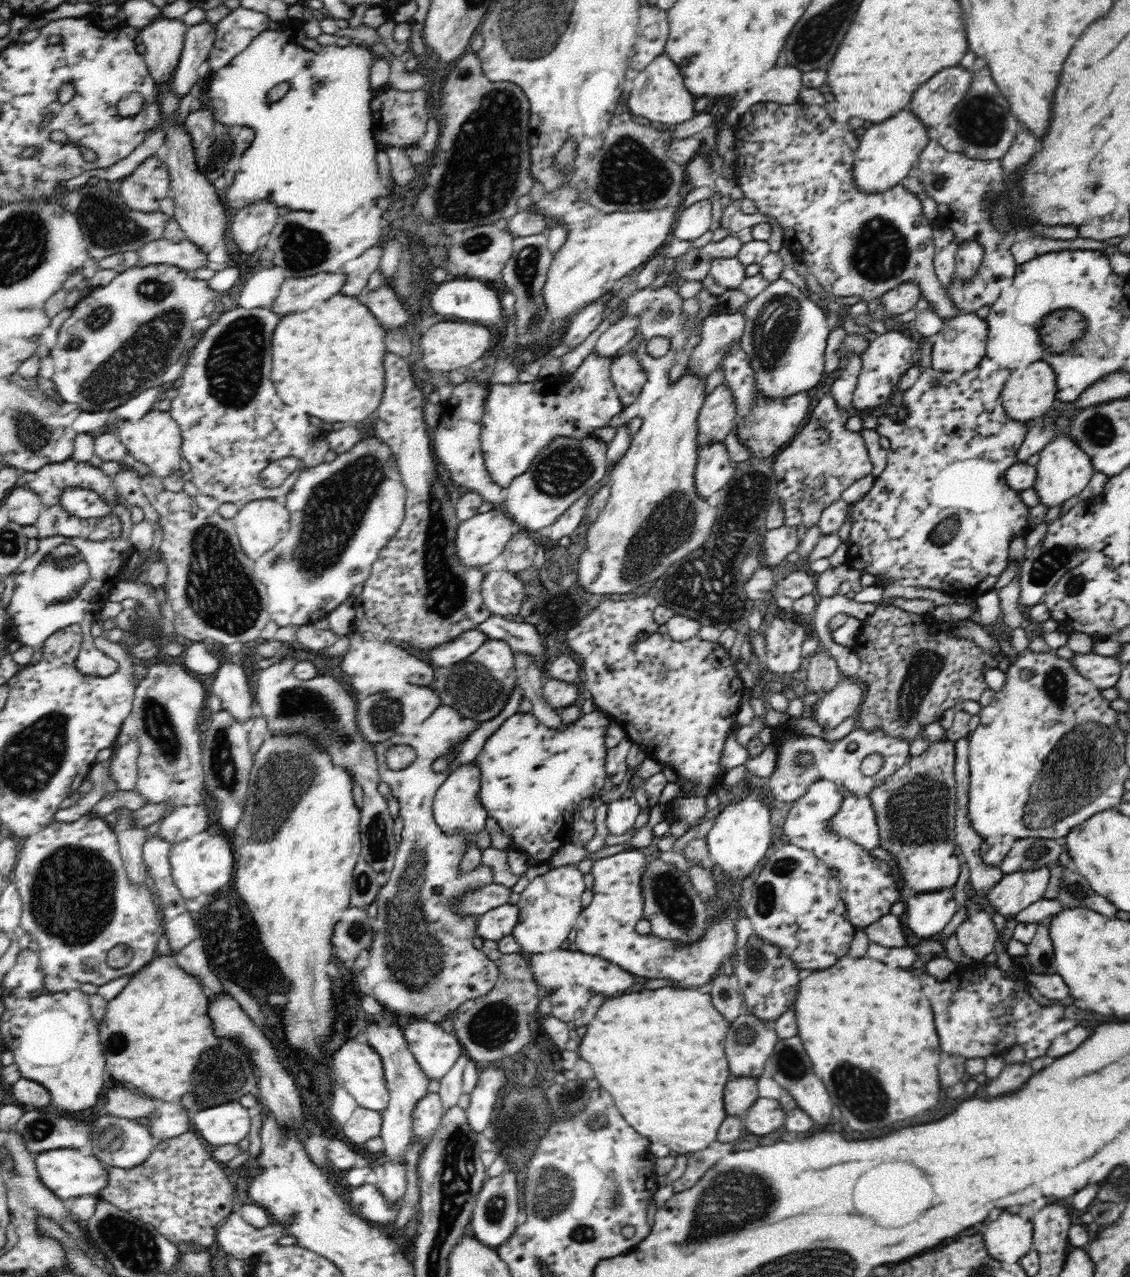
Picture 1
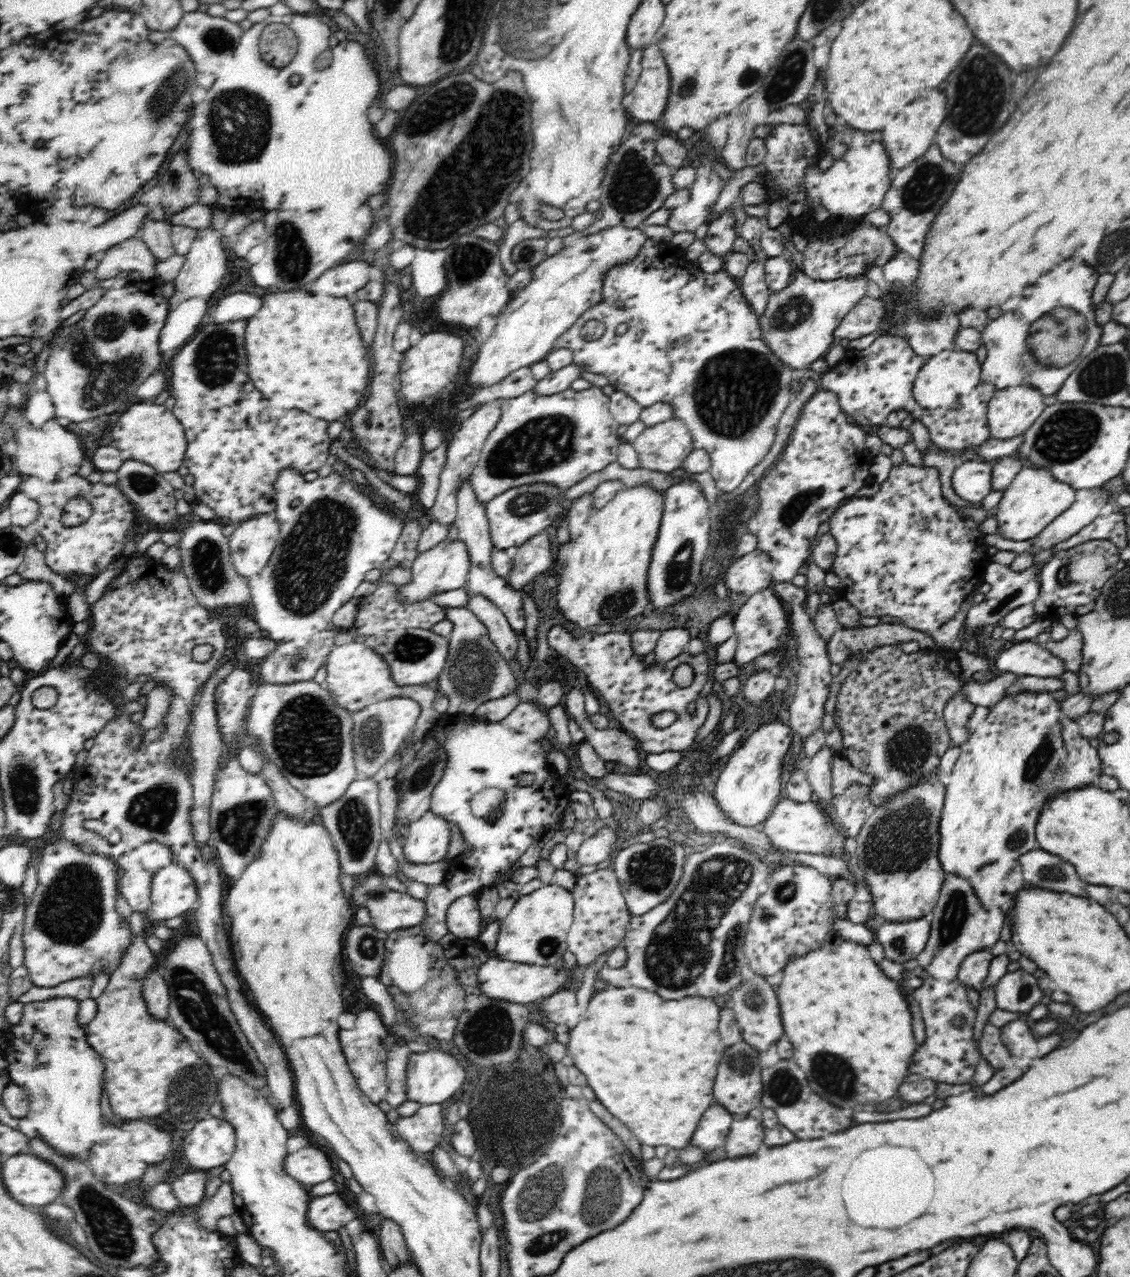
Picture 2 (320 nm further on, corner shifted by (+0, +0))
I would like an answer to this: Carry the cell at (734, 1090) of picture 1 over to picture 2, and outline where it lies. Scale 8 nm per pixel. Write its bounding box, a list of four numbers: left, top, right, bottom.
[686,1106,733,1153]

